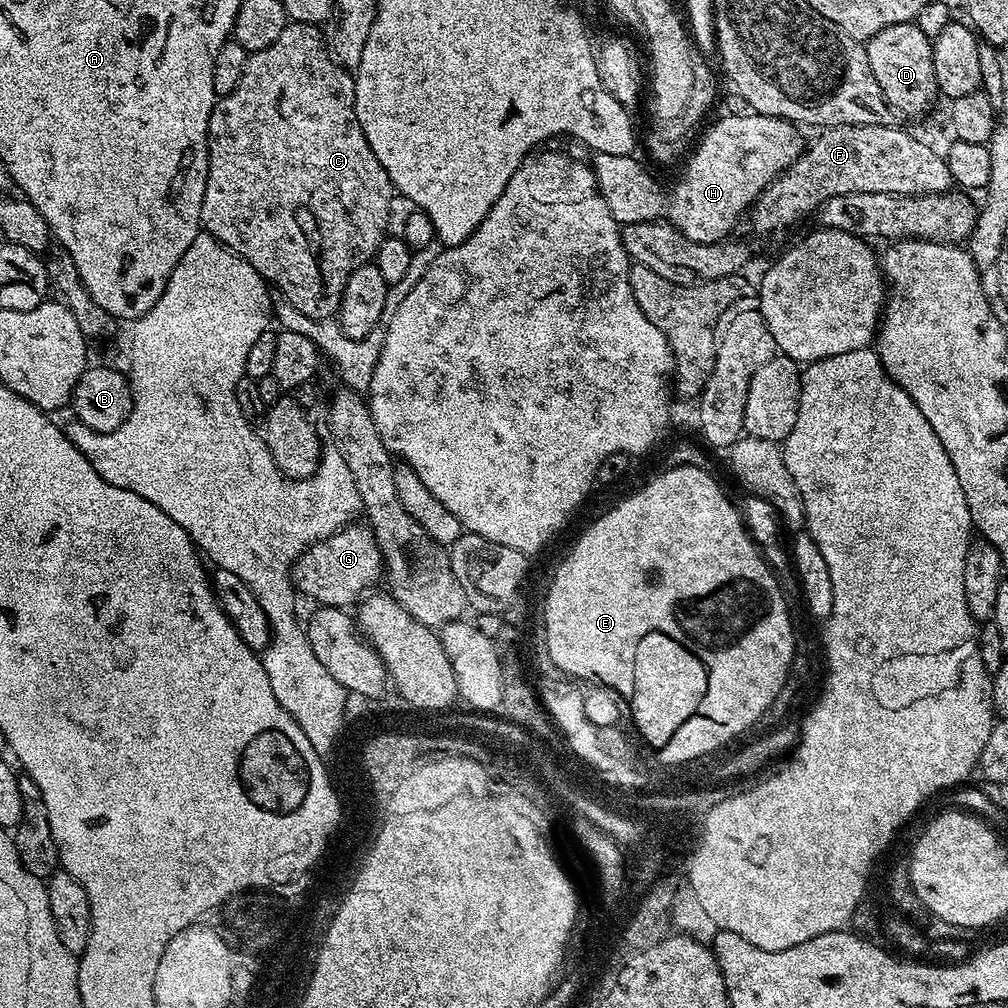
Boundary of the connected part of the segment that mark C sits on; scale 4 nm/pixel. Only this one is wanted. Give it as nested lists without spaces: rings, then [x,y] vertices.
[[[290,22],[282,34],[278,34],[277,40],[266,46],[266,50],[249,55],[238,86],[234,86],[230,94],[217,99],[208,127],[208,177],[200,223],[205,233],[248,262],[276,292],[281,292],[279,295],[288,300],[295,310],[301,311],[307,318],[330,320],[339,313],[342,290],[346,290],[350,274],[354,274],[358,266],[373,263],[378,246],[389,235],[388,219],[392,216],[394,189],[386,170],[382,170],[382,162],[374,158],[374,150],[370,150],[370,142],[366,142],[366,134],[356,117],[356,81],[353,73],[333,60],[329,45],[320,37],[320,32],[317,25]]]

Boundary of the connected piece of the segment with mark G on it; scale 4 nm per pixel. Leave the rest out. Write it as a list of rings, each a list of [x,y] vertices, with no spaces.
[[[356,522],[340,532],[336,532],[330,538],[314,542],[304,550],[292,563],[290,573],[290,584],[293,589],[296,588],[304,596],[309,596],[312,600],[317,600],[317,605],[325,608],[347,609],[348,604],[355,605],[365,594],[371,593],[376,583],[381,583],[382,573],[384,572],[384,559],[380,557],[380,550],[376,545],[376,539],[371,528],[363,523]]]

